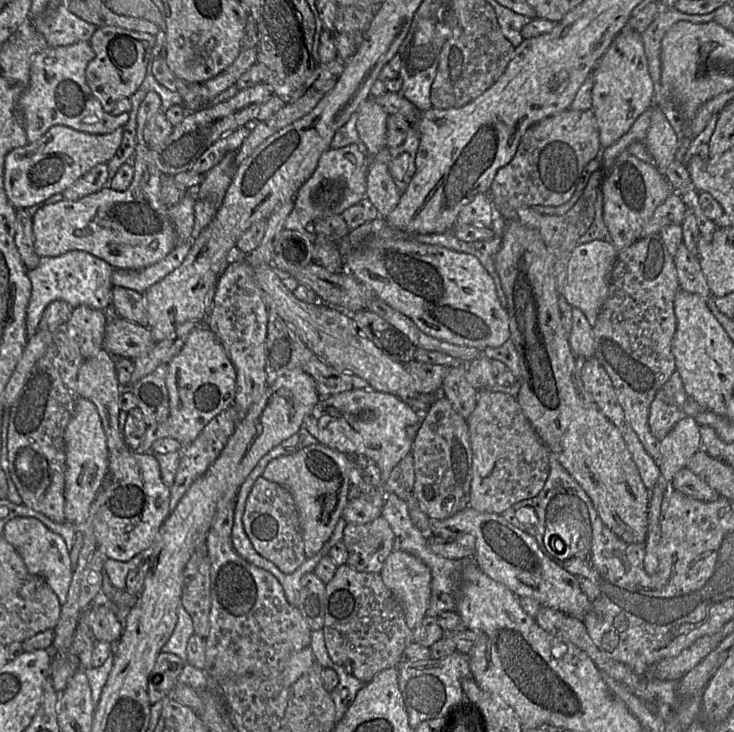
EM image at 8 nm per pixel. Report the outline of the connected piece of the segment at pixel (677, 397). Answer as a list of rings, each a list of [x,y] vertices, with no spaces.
[[[677,370],[658,390],[649,410],[649,427],[659,440],[663,439],[679,422],[685,413],[681,408],[685,391]]]

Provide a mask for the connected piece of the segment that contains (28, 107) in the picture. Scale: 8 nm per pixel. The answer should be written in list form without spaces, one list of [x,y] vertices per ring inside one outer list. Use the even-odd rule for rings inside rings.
[[[81,41],[68,46],[48,47],[33,57],[29,85],[18,102],[29,143],[38,140],[55,125],[102,135],[109,134],[127,123],[129,113],[112,115],[105,112],[87,84],[85,70],[94,56],[95,52],[89,42]]]

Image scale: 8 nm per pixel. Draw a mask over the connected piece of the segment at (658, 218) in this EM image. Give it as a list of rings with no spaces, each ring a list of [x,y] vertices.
[[[672,193],[660,204],[642,228],[638,239],[659,233],[669,225],[681,224],[686,214],[686,205],[677,193]]]

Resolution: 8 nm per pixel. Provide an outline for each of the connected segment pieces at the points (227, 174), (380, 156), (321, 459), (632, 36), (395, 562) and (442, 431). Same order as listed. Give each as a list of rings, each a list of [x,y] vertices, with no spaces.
[[[227,153],[217,165],[204,175],[194,206],[192,240],[212,221],[222,203],[238,167],[234,161],[235,153]]]
[[[389,148],[368,158],[366,198],[375,206],[380,217],[386,218],[399,203],[402,191],[389,172]]]
[[[317,443],[305,447],[294,454],[271,460],[262,477],[285,487],[292,494],[298,510],[304,541],[306,559],[314,557],[332,536],[334,528],[342,517],[342,511],[348,503],[350,460],[346,454]]]
[[[623,29],[613,40],[592,72],[592,108],[602,148],[629,131],[636,119],[652,106],[654,83],[649,73],[641,33]]]
[[[393,550],[379,573],[402,606],[405,621],[415,629],[426,616],[431,594],[431,571],[415,556]]]
[[[440,395],[422,414],[416,436],[412,439],[411,454],[414,460],[415,482],[411,491],[421,510],[432,519],[446,519],[465,509],[469,502],[472,480],[472,450],[468,422],[452,407],[450,401]]]

